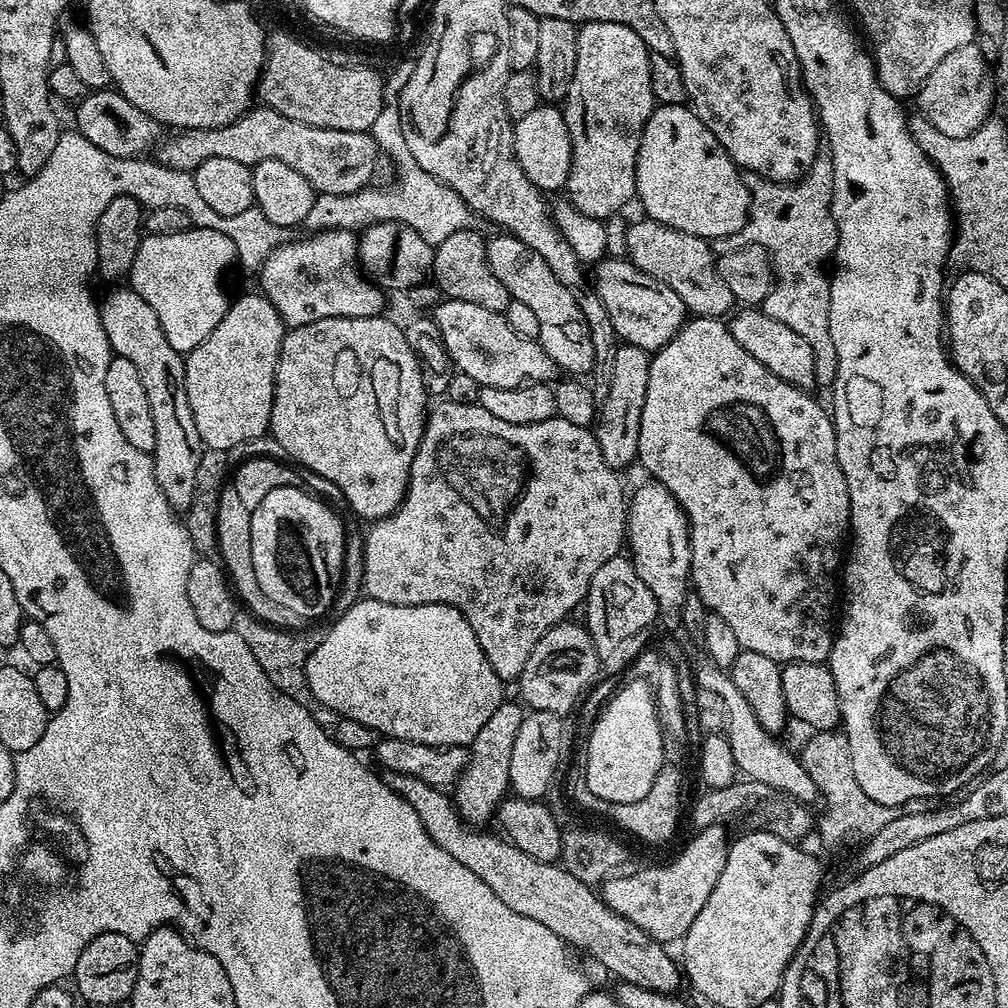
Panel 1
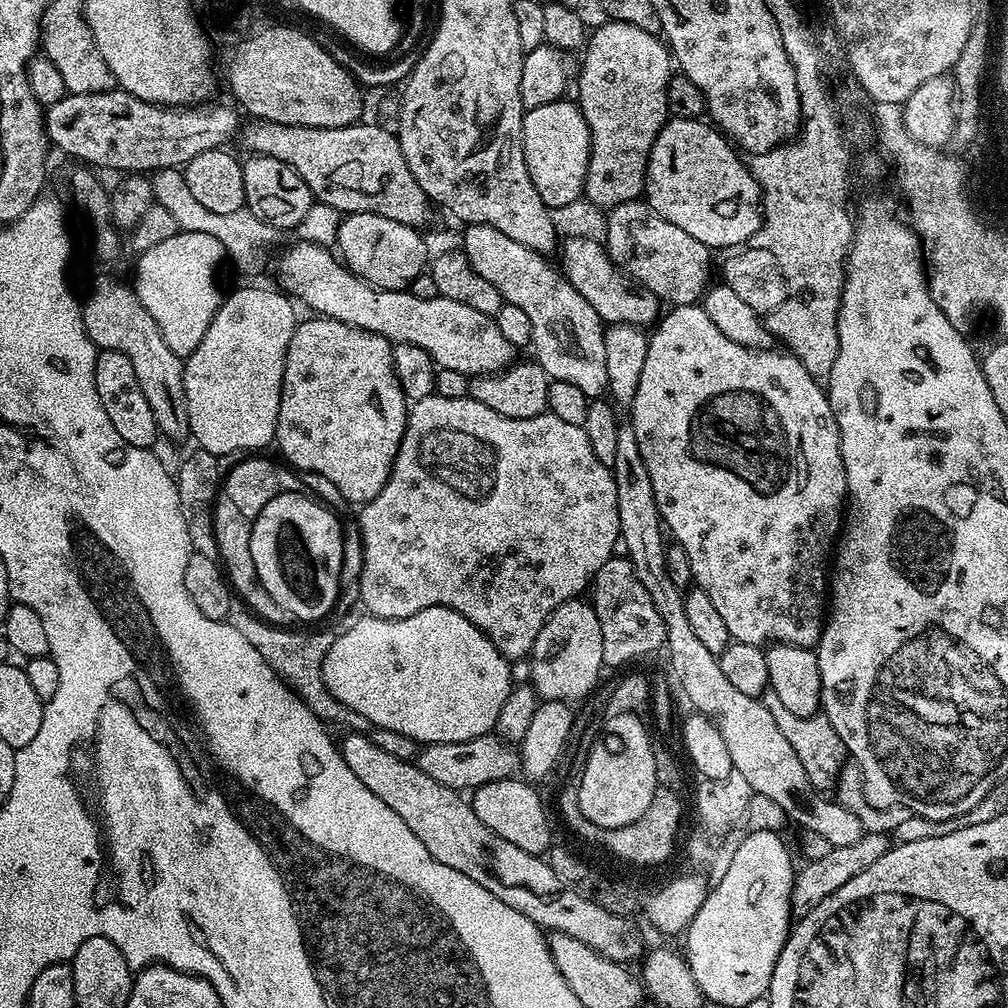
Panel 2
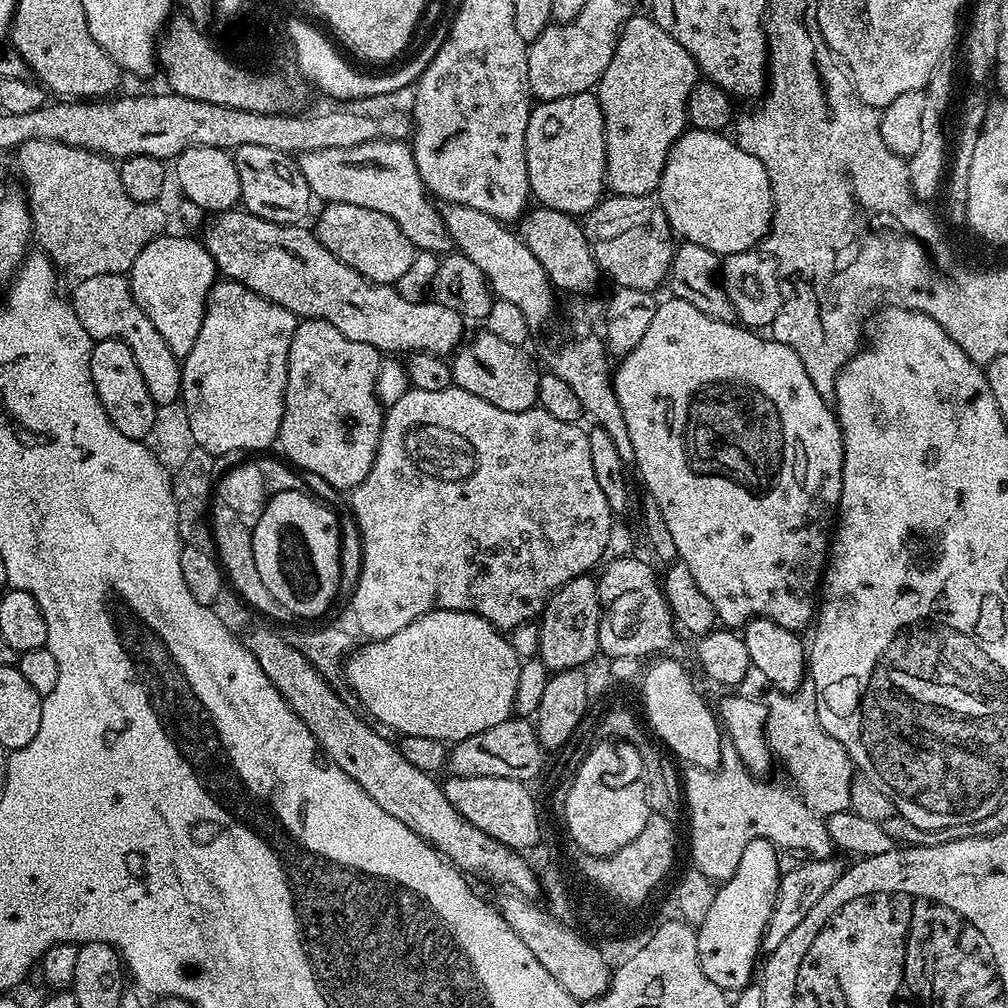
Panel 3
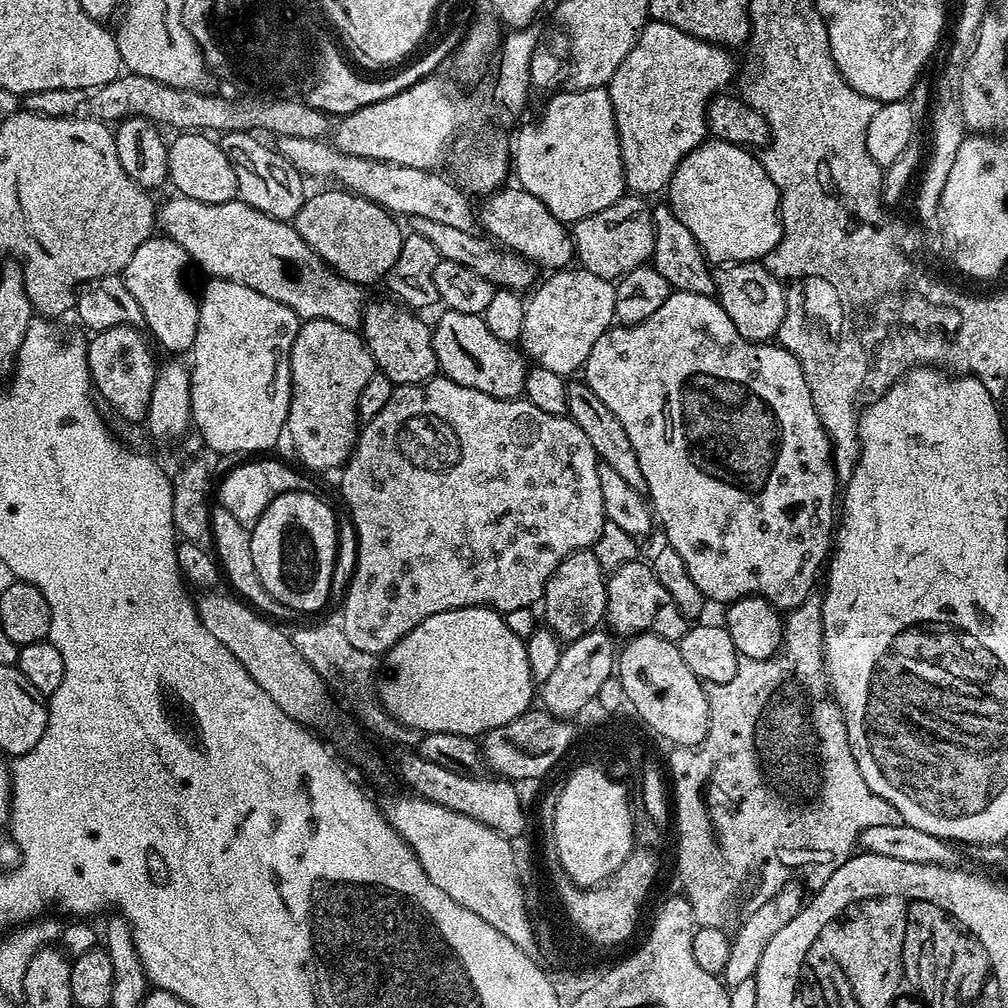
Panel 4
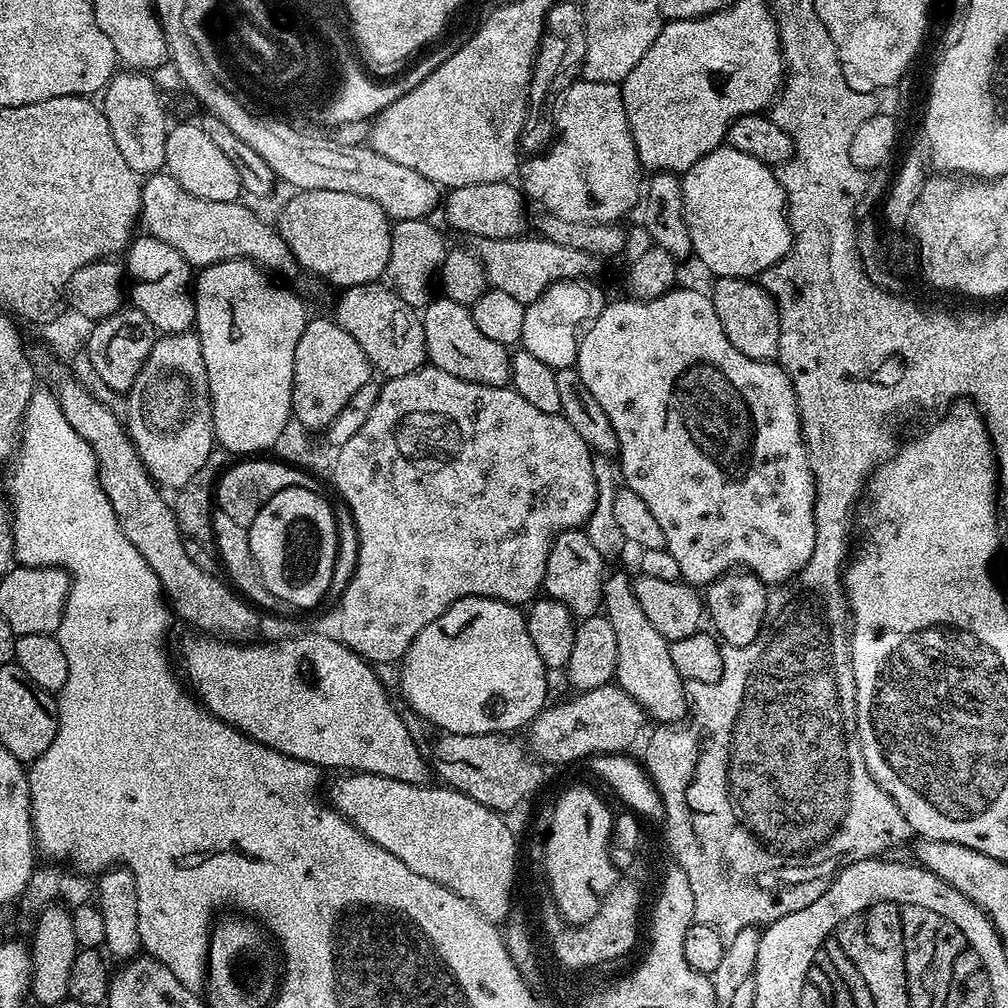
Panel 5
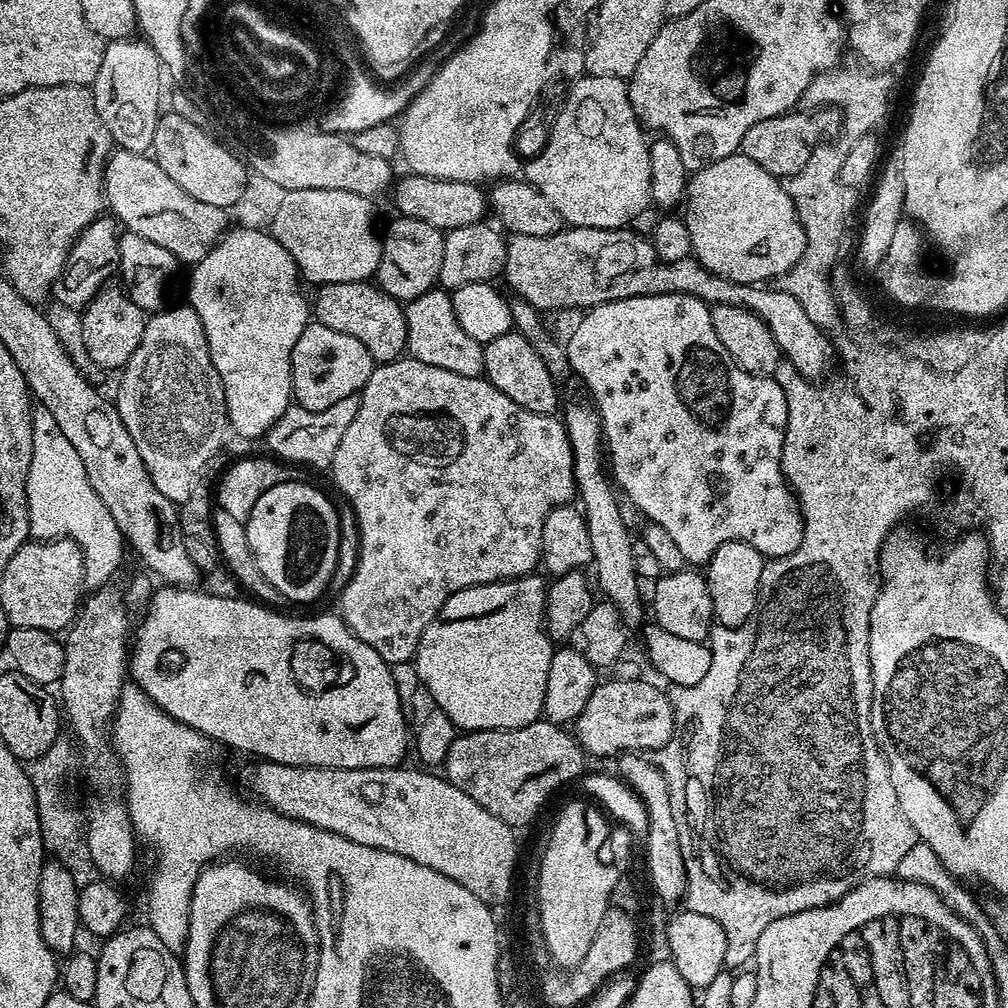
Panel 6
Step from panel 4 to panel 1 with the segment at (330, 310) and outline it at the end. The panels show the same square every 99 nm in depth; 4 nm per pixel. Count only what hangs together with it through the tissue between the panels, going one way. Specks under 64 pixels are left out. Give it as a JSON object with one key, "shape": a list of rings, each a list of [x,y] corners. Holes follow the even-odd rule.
{"shape":[[[444,298],[434,310],[434,319],[444,343],[444,351],[451,358],[455,371],[470,374],[470,378],[474,378],[481,388],[520,388],[523,384],[548,384],[557,379],[558,369],[554,358],[546,354],[539,339],[531,340],[518,334],[502,312],[486,310],[486,306],[478,306],[474,302]]]}

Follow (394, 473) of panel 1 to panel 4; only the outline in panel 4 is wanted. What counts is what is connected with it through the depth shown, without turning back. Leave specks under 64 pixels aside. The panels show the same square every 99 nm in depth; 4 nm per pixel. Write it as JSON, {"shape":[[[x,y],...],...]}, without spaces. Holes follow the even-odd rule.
{"shape":[[[329,320],[301,323],[290,354],[292,397],[286,436],[292,439],[305,469],[339,469],[348,461],[358,435],[358,398],[375,371],[376,363],[359,331]]]}

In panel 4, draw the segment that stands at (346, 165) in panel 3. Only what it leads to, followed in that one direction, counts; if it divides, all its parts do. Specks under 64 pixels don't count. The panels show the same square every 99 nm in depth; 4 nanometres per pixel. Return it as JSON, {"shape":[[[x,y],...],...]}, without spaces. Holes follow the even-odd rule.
{"shape":[[[421,216],[415,217],[414,230],[418,234],[422,234],[422,238],[430,238],[430,242],[434,242],[434,250],[438,250],[442,260],[462,262],[462,266],[469,267],[476,274],[482,274],[482,278],[486,278],[497,288],[510,288],[513,292],[523,293],[524,288],[531,289],[537,283],[537,265],[526,259],[525,256],[518,255],[517,252],[509,252],[503,247],[497,246],[491,239],[485,238],[483,235],[480,237],[472,232],[454,230],[454,226],[442,226],[442,222],[430,222],[430,218]]]}

